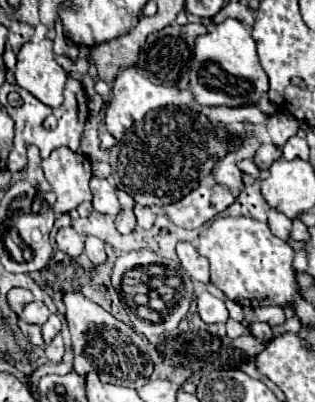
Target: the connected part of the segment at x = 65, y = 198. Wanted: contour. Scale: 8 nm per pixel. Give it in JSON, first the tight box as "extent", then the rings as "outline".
{"extent":[43,148,93,216],"outline":[[[57,148],[47,160],[43,160],[43,172],[57,194],[53,212],[57,216],[75,210],[81,202],[91,200],[89,180],[93,176],[91,162],[69,148]]]}

